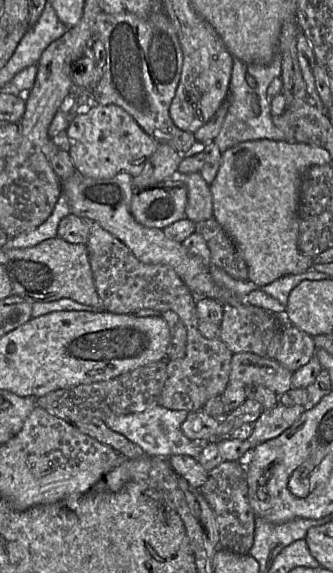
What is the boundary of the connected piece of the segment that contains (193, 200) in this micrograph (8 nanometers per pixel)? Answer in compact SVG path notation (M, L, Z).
M200 172L180 176L187 187L187 205L185 216L194 223L213 217L212 194L209 184L201 177Z

